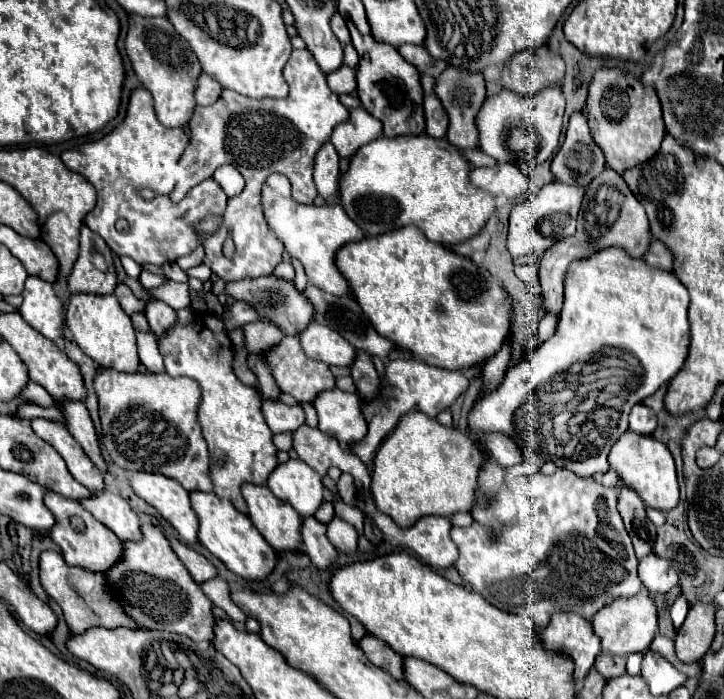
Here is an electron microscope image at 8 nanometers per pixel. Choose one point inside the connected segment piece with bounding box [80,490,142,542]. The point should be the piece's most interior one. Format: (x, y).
(111, 509)

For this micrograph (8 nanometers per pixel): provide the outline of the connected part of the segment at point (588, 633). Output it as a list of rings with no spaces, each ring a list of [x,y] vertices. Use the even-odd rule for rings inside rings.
[[[556,612],[550,618],[550,624],[544,628],[542,640],[544,640],[546,650],[564,648],[572,656],[572,660],[576,664],[574,678],[584,678],[588,674],[588,670],[594,666],[596,656],[600,654],[600,640],[598,640],[596,632],[592,630],[592,622],[586,620],[584,616],[574,616],[574,612]]]

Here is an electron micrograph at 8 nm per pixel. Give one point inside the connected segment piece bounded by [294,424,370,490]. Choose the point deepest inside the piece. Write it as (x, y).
(319, 450)

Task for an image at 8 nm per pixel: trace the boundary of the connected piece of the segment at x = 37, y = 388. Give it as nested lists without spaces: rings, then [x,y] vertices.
[[[28,382],[28,386],[22,392],[22,398],[26,398],[32,404],[40,404],[40,406],[52,406],[54,404],[52,396],[36,382]]]

